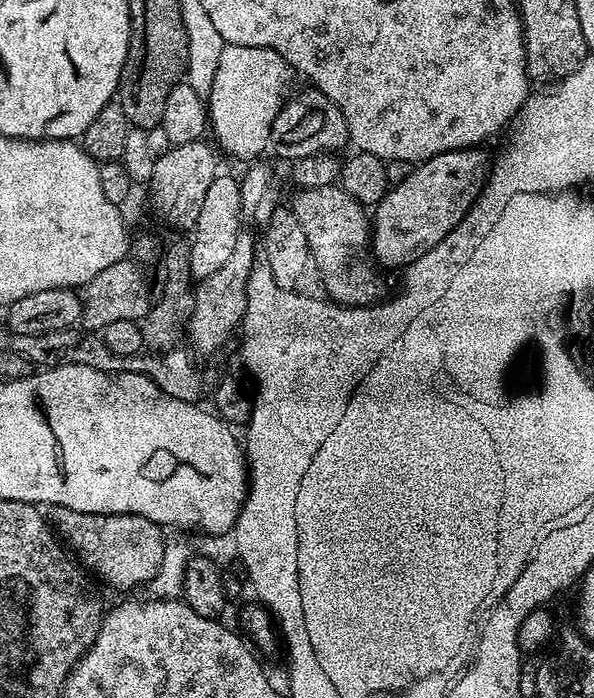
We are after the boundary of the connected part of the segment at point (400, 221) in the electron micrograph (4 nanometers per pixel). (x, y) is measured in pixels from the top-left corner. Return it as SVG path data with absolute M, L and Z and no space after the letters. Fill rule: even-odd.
M477 146L438 154L423 161L422 166L387 193L378 208L380 233L374 236L374 256L381 265L414 263L460 225L484 191L490 175L490 156L488 160L484 150Z

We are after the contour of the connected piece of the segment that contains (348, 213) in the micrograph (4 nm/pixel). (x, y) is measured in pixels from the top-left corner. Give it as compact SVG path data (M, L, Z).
M340 186L306 188L299 194L294 211L302 222L302 230L306 230L308 250L314 268L324 279L327 299L350 308L367 308L377 303L383 297L380 295L384 292L384 280L380 277L381 269L372 268L368 220L360 201L351 191L343 192Z

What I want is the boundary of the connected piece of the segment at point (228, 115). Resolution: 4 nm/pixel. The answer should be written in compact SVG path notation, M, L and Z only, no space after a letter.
M233 44L224 46L216 72L210 76L210 94L207 93L206 96L208 124L211 133L214 132L219 144L217 147L220 150L222 148L234 156L246 158L245 160L254 160L259 157L257 155L264 148L267 149L273 120L284 103L284 88L288 80L288 72L290 73L289 65L275 49L234 46Z

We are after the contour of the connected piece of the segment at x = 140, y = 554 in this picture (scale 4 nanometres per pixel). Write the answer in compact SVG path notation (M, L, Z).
M61 504L51 505L47 509L46 516L51 527L58 533L59 539L78 557L79 563L93 577L101 576L110 587L124 592L120 594L131 593L128 591L138 587L139 584L140 587L147 585L148 581L154 578L154 574L158 574L158 566L162 566L166 532L161 525L150 522L150 518L142 518L134 514L86 514L64 508Z

